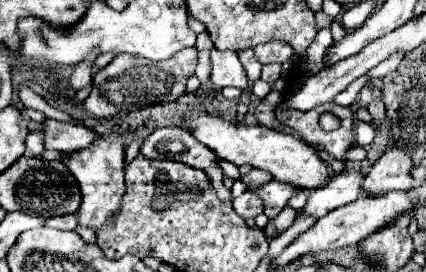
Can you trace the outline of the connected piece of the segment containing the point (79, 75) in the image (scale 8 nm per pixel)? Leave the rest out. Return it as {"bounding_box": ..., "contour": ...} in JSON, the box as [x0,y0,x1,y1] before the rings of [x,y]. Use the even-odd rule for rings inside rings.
{"bounding_box":[69,52,101,90],"contour":[[[93,52],[93,56],[89,56],[89,60],[81,60],[81,64],[77,64],[77,68],[73,70],[71,78],[69,78],[69,86],[75,90],[81,90],[83,86],[87,86],[93,78],[93,64],[97,60],[101,52]]]}

